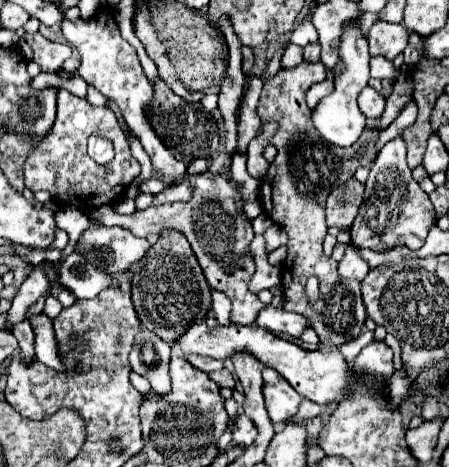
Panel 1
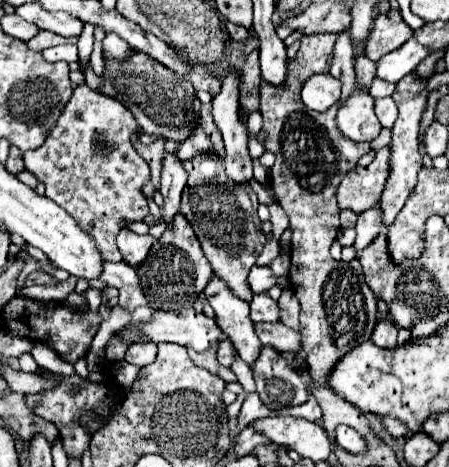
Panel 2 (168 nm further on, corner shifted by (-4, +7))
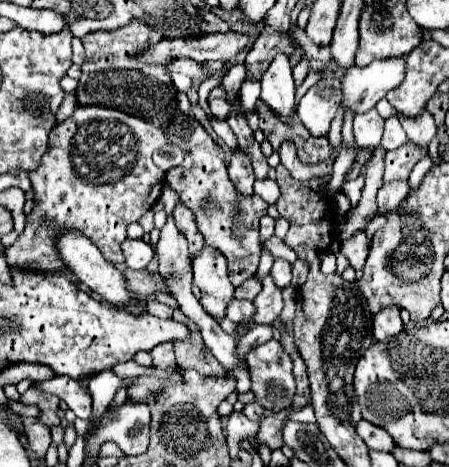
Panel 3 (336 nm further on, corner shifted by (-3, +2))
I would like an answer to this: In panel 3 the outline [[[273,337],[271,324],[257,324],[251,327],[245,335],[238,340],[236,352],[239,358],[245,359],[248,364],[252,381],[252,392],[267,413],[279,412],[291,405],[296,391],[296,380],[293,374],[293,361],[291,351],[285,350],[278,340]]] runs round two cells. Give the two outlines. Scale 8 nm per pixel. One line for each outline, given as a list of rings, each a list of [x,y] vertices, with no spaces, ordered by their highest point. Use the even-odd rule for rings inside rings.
[[[257,324],[255,327],[251,327],[251,329],[238,340],[236,352],[239,354],[239,358],[247,358],[247,352],[250,352],[251,348],[267,343],[272,337],[273,327],[271,324]]]
[[[272,338],[267,343],[257,345],[247,352],[245,358],[248,364],[252,381],[252,392],[258,402],[267,413],[279,412],[291,405],[296,391],[296,380],[293,374],[293,361],[291,351],[285,350],[278,340]]]

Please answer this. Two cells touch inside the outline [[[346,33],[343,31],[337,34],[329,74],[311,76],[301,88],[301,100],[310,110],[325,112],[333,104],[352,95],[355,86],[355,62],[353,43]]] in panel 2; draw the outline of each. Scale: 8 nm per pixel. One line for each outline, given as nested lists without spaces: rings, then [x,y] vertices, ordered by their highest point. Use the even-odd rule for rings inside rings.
[[[343,31],[337,34],[329,69],[329,74],[340,80],[341,99],[351,96],[355,86],[353,43],[346,33]]]
[[[328,73],[316,74],[306,80],[301,88],[305,107],[315,112],[325,112],[341,101],[341,83]]]

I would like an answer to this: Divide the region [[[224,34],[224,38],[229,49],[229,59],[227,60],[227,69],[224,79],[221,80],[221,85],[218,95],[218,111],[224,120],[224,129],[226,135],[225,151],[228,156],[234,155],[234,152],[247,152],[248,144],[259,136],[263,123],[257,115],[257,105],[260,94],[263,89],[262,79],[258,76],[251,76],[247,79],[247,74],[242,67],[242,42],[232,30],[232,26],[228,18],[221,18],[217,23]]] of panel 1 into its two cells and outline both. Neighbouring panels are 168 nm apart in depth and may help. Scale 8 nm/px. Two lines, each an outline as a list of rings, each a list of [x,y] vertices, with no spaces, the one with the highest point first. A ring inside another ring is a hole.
[[[221,18],[217,23],[224,34],[224,38],[229,49],[229,59],[227,60],[227,69],[218,95],[218,111],[224,120],[224,129],[226,135],[225,151],[228,156],[237,152],[238,145],[238,128],[237,119],[239,114],[239,106],[247,86],[247,74],[242,67],[242,42],[232,30],[232,26],[228,18]]]
[[[251,76],[247,79],[247,86],[245,86],[237,119],[237,152],[247,152],[248,144],[259,136],[262,127],[264,127],[257,115],[257,105],[262,89],[263,82],[259,76]]]

